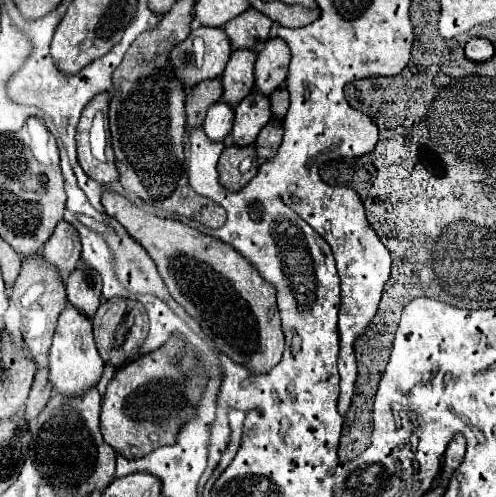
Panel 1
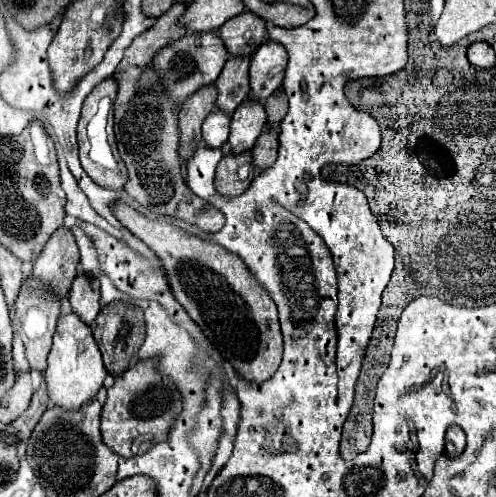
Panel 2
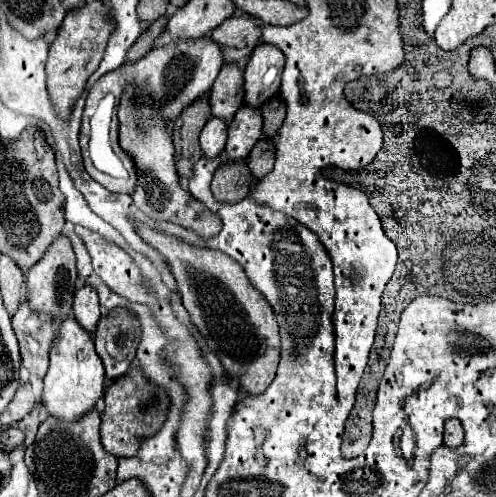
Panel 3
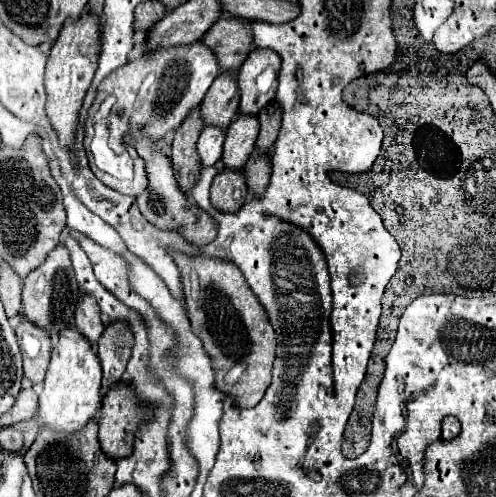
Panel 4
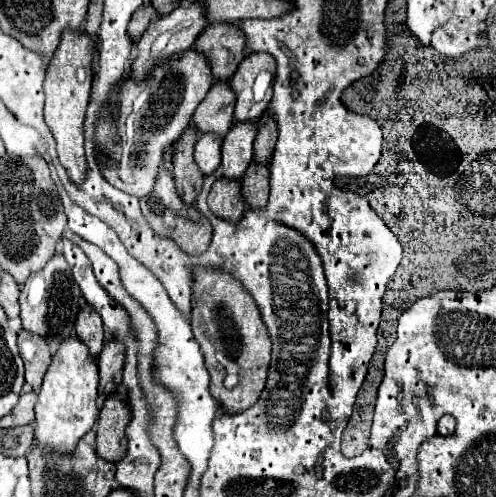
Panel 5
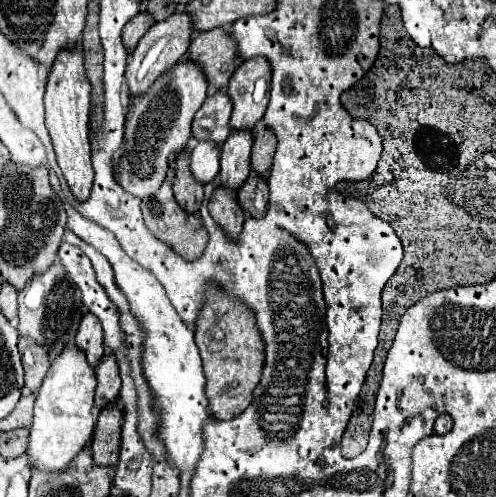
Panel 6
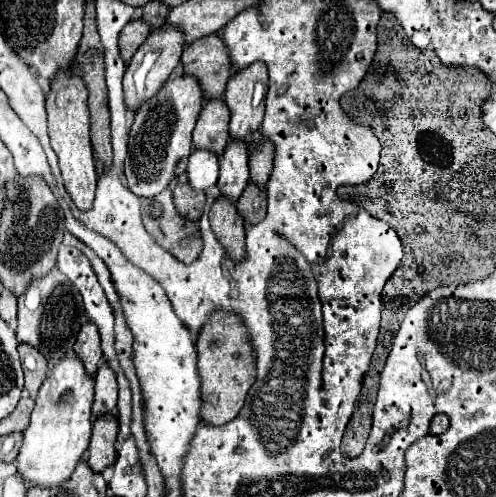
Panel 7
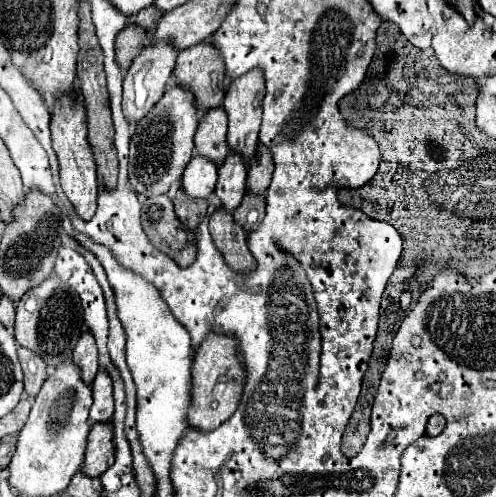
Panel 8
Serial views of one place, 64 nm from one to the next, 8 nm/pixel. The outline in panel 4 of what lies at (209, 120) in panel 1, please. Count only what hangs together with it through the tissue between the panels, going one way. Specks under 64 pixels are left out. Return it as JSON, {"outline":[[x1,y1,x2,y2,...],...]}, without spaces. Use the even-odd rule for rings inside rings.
{"outline":[[206,126,198,138,196,150,200,156,202,166,214,166,220,156,222,156,222,142,224,142,224,132,216,126]]}

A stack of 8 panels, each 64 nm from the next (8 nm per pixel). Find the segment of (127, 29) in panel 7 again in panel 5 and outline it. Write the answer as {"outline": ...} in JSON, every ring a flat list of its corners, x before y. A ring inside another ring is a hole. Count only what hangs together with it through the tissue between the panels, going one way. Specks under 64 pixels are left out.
{"outline":[[142,6,142,8,138,8,138,10,134,12,130,24,128,24,128,36,130,36,130,40,132,40,132,42,140,40,140,36,142,36,144,30,150,26,150,22,154,22,154,20,158,20,158,18,160,18,160,16,158,16,158,12,156,12,152,6]]}

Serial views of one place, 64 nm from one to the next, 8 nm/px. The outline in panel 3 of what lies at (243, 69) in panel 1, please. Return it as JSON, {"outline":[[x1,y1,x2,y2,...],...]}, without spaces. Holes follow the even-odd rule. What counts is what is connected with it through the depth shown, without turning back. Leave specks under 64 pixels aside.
{"outline":[[224,64,214,86,210,90,210,116,232,120,234,114,240,110,244,98,244,80,242,80,242,66,240,64]]}

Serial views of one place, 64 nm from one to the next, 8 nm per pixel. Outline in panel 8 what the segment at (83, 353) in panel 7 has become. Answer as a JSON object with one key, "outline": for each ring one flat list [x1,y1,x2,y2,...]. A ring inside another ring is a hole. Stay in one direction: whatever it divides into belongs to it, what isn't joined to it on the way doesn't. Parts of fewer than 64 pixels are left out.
{"outline":[[90,332,82,334,74,348,74,364,82,372,82,380,90,384,98,372,98,350]]}

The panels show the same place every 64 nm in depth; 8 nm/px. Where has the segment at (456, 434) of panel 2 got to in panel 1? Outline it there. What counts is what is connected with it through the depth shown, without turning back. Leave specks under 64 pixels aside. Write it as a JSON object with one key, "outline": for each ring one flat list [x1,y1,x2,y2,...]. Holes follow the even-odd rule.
{"outline":[[458,434,446,448,446,456,444,456,444,476,448,478,450,472,462,462,464,458,464,452,466,452,466,438,462,434]]}

